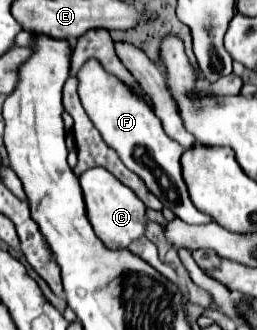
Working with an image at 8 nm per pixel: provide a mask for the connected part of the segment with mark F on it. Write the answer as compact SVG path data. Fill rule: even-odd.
M95 58L87 60L75 74L75 78L79 80L77 90L87 116L91 118L107 146L119 154L123 164L131 172L135 172L147 184L147 188L163 202L163 206L173 210L173 214L183 222L187 224L211 222L213 218L207 218L207 214L195 210L193 202L189 200L187 186L181 178L179 162L185 150L179 146L179 142L165 134L161 120L155 116L155 112L139 96L135 96L117 76L105 72L101 62Z

